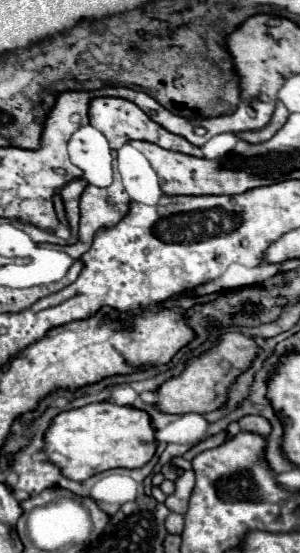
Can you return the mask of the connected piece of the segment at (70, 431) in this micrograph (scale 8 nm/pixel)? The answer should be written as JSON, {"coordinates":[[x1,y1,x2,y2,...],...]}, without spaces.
{"coordinates":[[98,402,58,414,46,432,44,452,50,462,60,466,62,474,74,480,86,480,112,468,132,470,148,464,156,454,156,430,152,418,144,410]]}

